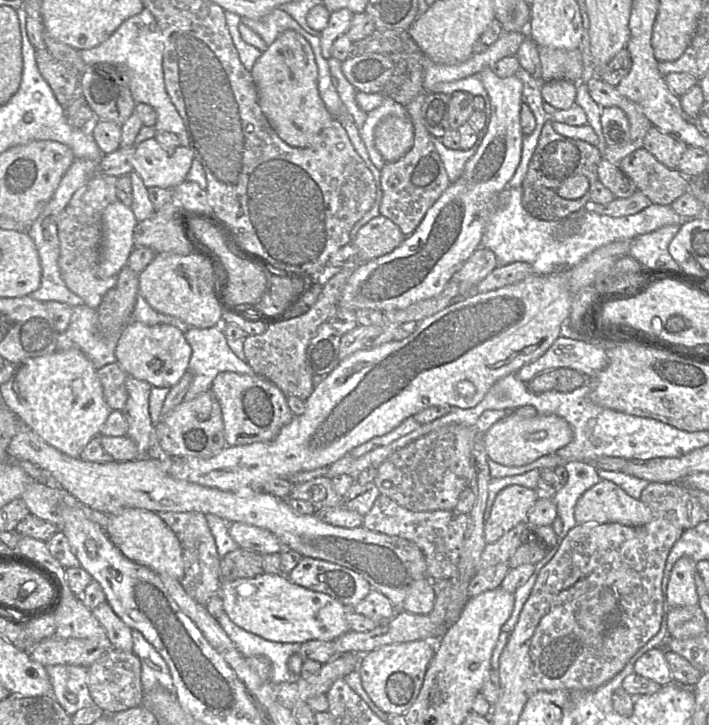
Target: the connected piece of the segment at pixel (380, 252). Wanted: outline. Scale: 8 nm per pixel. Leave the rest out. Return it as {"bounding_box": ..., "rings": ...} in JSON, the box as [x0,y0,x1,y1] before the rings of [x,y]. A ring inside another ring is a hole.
{"bounding_box":[351,215,405,264],"rings":[[[379,215],[362,226],[351,243],[358,251],[361,264],[390,253],[405,237],[395,223]]]}

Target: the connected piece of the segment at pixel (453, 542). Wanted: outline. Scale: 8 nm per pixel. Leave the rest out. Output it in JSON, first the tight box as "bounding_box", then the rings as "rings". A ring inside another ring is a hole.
{"bounding_box":[362,494,469,584],"rings":[[[380,494],[370,511],[363,516],[362,526],[374,532],[398,536],[415,543],[425,556],[427,578],[435,584],[446,582],[456,570],[468,522],[469,515],[456,510],[414,512]]]}

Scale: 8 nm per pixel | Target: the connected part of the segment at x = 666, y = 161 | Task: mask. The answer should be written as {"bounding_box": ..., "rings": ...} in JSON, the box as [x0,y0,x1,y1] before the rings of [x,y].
{"bounding_box":[641,126,686,169],"rings":[[[652,126],[647,131],[641,148],[646,149],[666,167],[676,169],[686,144],[677,135]]]}

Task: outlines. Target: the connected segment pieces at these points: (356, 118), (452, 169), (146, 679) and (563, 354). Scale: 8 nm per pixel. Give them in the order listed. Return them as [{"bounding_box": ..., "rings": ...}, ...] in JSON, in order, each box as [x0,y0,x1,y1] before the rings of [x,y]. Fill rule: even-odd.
[{"bounding_box":[328,58,368,130],"rings":[[[335,58],[328,59],[328,65],[329,65],[332,83],[341,101],[345,105],[348,113],[352,116],[355,125],[359,130],[362,128],[368,113],[363,111],[358,106],[355,99],[357,91],[353,87],[353,85],[347,80],[347,78],[344,76],[341,70],[341,64],[342,62]]]},{"bounding_box":[431,104,491,183],"rings":[[[485,104],[487,108],[484,109],[486,114],[486,123],[484,128],[478,134],[478,139],[474,146],[469,150],[451,150],[446,148],[440,139],[431,135],[431,140],[435,146],[437,153],[445,167],[446,173],[448,175],[450,183],[455,182],[463,173],[465,164],[470,158],[476,153],[478,144],[480,143],[484,132],[487,130],[487,125],[489,125],[491,117],[491,106],[490,104]]]},{"bounding_box":[131,629,174,693],"rings":[[[136,629],[131,631],[133,652],[141,664],[141,681],[144,693],[150,692],[156,686],[174,692],[174,685],[168,665],[156,649]]]},{"bounding_box":[515,336,608,383],"rings":[[[559,336],[541,357],[524,365],[515,374],[521,381],[528,383],[542,372],[570,368],[586,378],[592,378],[607,365],[608,356],[603,348],[586,339]]]}]

